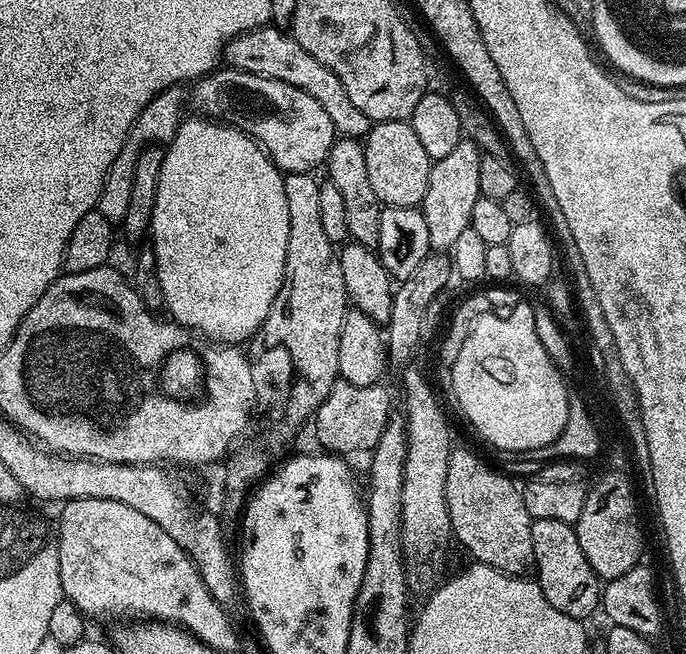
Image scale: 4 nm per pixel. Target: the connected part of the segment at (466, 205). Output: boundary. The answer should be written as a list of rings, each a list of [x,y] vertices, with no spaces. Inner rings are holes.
[[[462,138],[446,158],[435,161],[430,170],[430,182],[426,186],[426,194],[422,211],[426,218],[426,226],[430,230],[432,248],[438,252],[448,252],[454,242],[458,242],[458,231],[448,232],[448,220],[467,221],[470,210],[474,210],[474,202],[480,197],[478,186],[478,166],[482,153],[473,140]]]

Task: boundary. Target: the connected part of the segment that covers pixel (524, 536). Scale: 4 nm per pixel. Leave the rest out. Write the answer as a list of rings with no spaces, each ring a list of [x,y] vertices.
[[[457,447],[450,458],[450,466],[446,466],[446,506],[450,510],[450,522],[452,523],[452,534],[455,543],[460,543],[466,551],[472,555],[471,559],[477,564],[485,564],[499,572],[505,572],[508,576],[527,577],[529,573],[535,569],[536,559],[534,558],[534,538],[532,537],[532,516],[526,510],[526,502],[524,501],[523,491],[511,480],[508,476],[503,476],[500,472],[495,472],[490,465],[484,460],[479,460],[472,452],[467,452],[466,449]]]

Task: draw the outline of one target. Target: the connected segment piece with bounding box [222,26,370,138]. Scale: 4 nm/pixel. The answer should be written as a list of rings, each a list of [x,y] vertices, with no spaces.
[[[265,26],[255,28],[249,32],[244,32],[241,36],[236,36],[230,40],[224,48],[222,57],[223,63],[230,68],[237,68],[243,72],[253,72],[259,76],[265,76],[271,80],[281,80],[298,90],[306,90],[310,98],[318,98],[322,102],[322,110],[330,114],[330,122],[334,122],[337,133],[344,138],[364,138],[367,137],[370,121],[354,102],[350,102],[350,94],[346,94],[346,86],[318,58],[306,54],[302,46],[287,31],[275,26]]]

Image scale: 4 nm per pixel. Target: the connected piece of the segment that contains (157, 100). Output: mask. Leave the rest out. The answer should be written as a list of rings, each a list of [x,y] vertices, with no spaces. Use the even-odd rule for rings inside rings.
[[[173,86],[164,92],[159,92],[152,101],[138,114],[134,122],[128,141],[122,146],[118,158],[110,166],[104,179],[104,189],[100,195],[98,211],[114,226],[119,225],[126,218],[126,210],[130,207],[130,193],[134,187],[134,162],[143,148],[150,144],[167,146],[171,142],[182,123],[180,111],[186,108],[186,92],[183,87]]]

